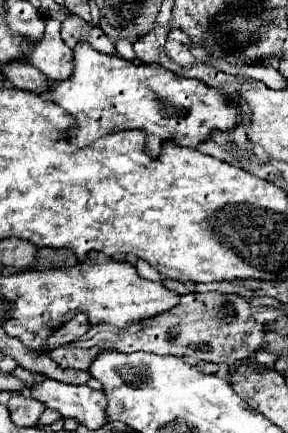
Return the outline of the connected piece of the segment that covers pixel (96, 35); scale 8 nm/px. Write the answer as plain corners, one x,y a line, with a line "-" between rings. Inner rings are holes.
68,16
66,22
62,24
62,40
74,50
76,44
80,42
88,42
92,48
96,48
102,54
116,54
114,42
110,38
104,36
104,32
100,28
90,26
88,22
84,22
78,16

